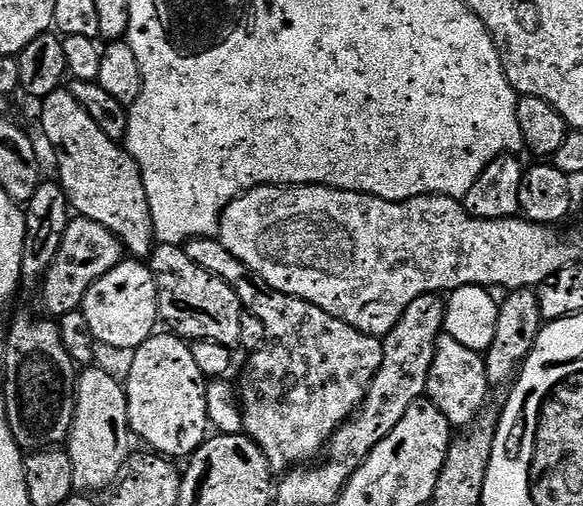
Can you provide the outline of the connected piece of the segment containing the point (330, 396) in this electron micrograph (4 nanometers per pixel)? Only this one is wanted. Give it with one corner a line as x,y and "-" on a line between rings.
196,237
193,241
187,241
184,245
188,259
192,259
192,263
196,263
196,267
204,267
209,269
211,273
221,277
223,281
228,282
229,285
236,291
236,295
241,299
243,306
249,312
255,313
256,316
262,320
266,328
266,344
261,349
255,349
249,354
250,362
246,365
246,370
242,373
242,393
240,389
240,408
242,415
242,424
244,426
244,433
247,437
255,442
262,449
263,455
270,464
271,470
281,471
289,470
291,467
302,467
307,463
313,462
318,452
327,448
328,442
333,437
336,430
341,425
345,425
347,421
353,418
354,414
358,412
361,404
366,399
366,391
370,388
372,379
378,374
378,368
382,365
382,341
377,337
370,336
369,333
362,333
358,329
353,329
348,323
344,323
340,319
336,319
332,315
328,315
320,307
316,307
312,303
308,303
299,297
292,295
284,295
277,293
271,289
269,285
265,284
257,273
252,273
247,265
240,263
232,255
232,251
228,251
222,245
221,241
214,237

